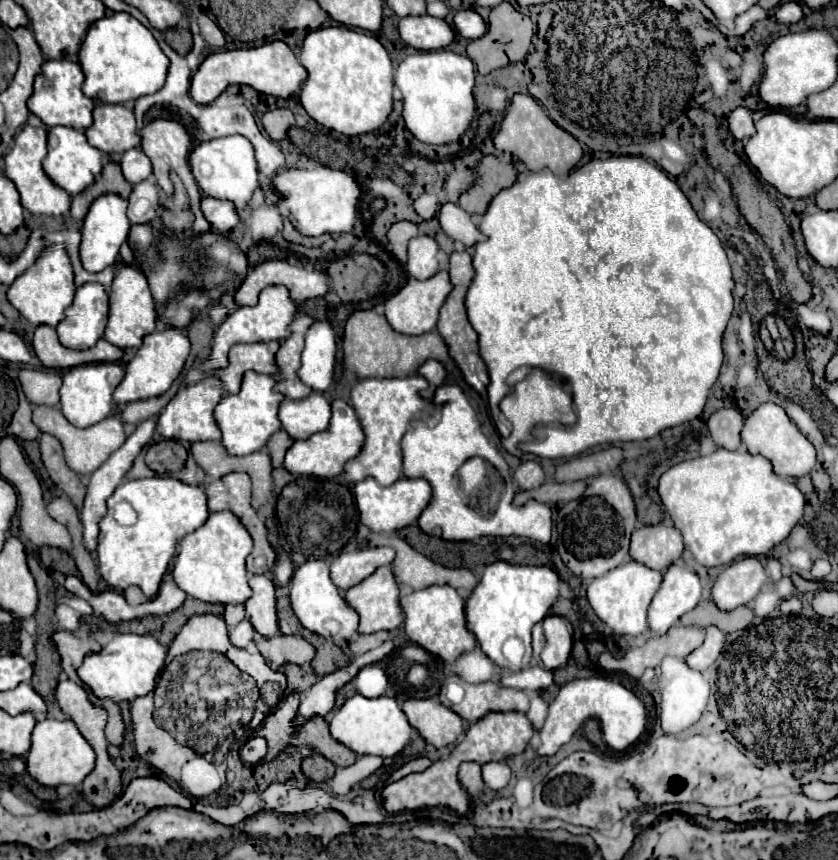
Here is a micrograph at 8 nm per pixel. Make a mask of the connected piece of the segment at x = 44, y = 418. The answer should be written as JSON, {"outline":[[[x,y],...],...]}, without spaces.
{"outline":[[[33,406],[33,422],[37,424],[37,428],[41,432],[53,434],[65,450],[65,460],[67,466],[77,472],[77,474],[91,474],[95,472],[117,448],[121,448],[121,444],[125,442],[125,426],[117,416],[109,416],[103,422],[89,426],[89,428],[77,428],[73,426],[59,408],[49,408],[49,406]]]}

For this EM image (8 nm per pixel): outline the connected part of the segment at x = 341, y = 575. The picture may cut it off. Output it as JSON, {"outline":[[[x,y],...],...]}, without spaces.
{"outline":[[[358,547],[356,550],[339,552],[331,562],[331,580],[339,590],[349,590],[367,576],[371,576],[379,566],[393,564],[393,548]]]}

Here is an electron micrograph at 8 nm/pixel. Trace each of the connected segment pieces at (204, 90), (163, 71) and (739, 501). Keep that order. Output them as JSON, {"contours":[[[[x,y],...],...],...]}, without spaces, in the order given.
{"contours":[[[[275,40],[255,48],[227,50],[207,56],[191,80],[191,96],[199,104],[211,104],[215,98],[219,98],[225,92],[227,86],[247,84],[261,94],[271,94],[275,98],[289,98],[301,88],[305,80],[307,80],[307,70],[299,64],[293,50],[285,42]]],[[[115,12],[91,24],[79,50],[79,64],[85,74],[85,96],[111,104],[123,104],[127,100],[137,100],[139,96],[157,92],[165,84],[169,70],[169,58],[149,28],[127,12]]],[[[717,448],[709,456],[685,460],[669,468],[659,478],[659,496],[675,528],[683,534],[685,546],[691,550],[695,560],[703,566],[725,566],[739,556],[767,554],[773,546],[781,544],[789,536],[791,528],[803,516],[803,506],[805,506],[805,498],[801,490],[793,482],[777,476],[771,470],[767,458],[753,456],[741,450],[731,452],[725,448]]]]}

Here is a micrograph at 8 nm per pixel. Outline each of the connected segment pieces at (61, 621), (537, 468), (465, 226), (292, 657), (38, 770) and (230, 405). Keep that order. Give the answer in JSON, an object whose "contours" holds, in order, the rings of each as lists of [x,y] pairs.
{"contours":[[[[63,604],[55,608],[55,620],[63,630],[69,630],[69,632],[75,632],[75,630],[83,628],[83,624],[79,620],[79,614],[75,610],[71,610],[69,606],[63,606]]],[[[521,462],[519,468],[513,472],[513,478],[515,482],[519,484],[521,490],[529,490],[529,488],[537,488],[545,482],[545,474],[543,474],[543,468],[539,462]]],[[[443,204],[439,212],[439,222],[449,238],[459,240],[465,246],[475,246],[477,242],[485,240],[485,234],[477,228],[473,216],[467,214],[459,204]]],[[[277,634],[273,638],[261,638],[257,642],[257,650],[265,656],[265,660],[273,666],[279,668],[283,664],[309,664],[315,656],[315,648],[299,638],[299,636],[287,636],[287,634]]],[[[43,718],[37,722],[31,734],[31,750],[27,754],[27,772],[43,786],[57,788],[61,784],[77,786],[95,766],[95,752],[81,736],[73,720]]],[[[247,372],[243,378],[241,392],[229,394],[219,402],[219,406],[215,408],[215,420],[223,432],[221,444],[227,448],[229,454],[245,456],[251,452],[259,452],[267,446],[269,438],[281,430],[281,420],[279,420],[277,412],[279,412],[281,400],[285,400],[285,396],[281,396],[281,392],[277,392],[275,386],[277,386],[275,376]]]]}

